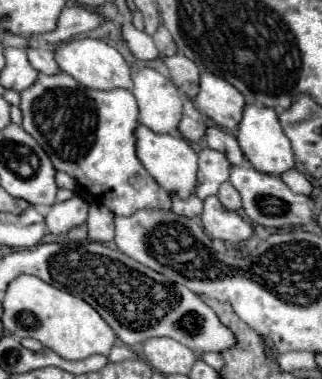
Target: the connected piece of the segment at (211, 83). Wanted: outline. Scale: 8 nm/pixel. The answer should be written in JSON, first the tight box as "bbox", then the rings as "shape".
{"bbox":[195,72,245,130],"shape":[[[201,72],[195,106],[219,126],[235,130],[239,124],[239,114],[243,114],[245,98],[227,80],[211,72]]]}

